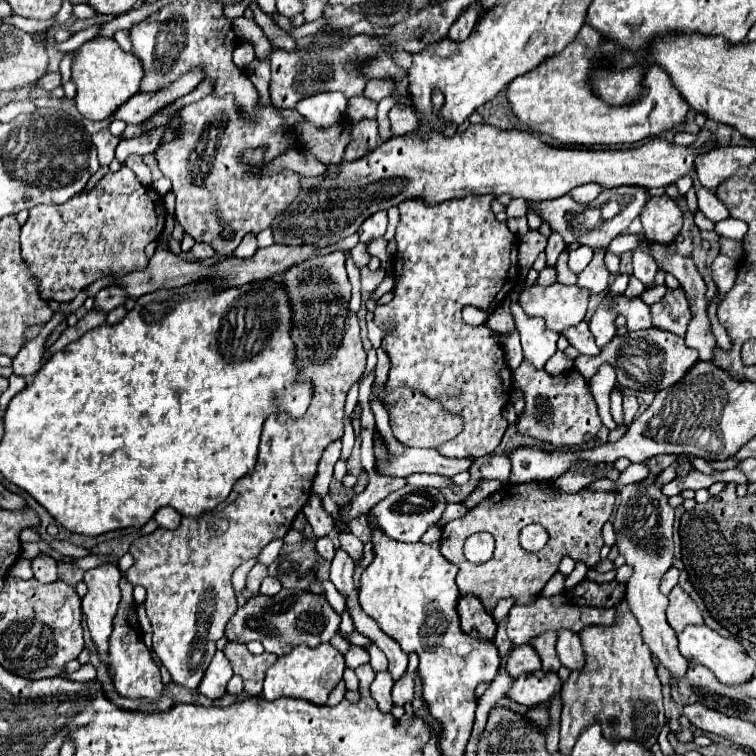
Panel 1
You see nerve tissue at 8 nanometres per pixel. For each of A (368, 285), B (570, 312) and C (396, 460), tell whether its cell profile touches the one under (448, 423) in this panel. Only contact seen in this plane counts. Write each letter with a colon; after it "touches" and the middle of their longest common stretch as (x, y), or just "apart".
A: apart
B: apart
C: touches (423, 447)

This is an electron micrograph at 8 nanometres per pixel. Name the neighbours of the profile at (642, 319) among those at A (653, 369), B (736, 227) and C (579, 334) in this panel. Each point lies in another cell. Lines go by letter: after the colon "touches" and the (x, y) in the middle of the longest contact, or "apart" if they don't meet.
A: touches (641, 329)
B: apart
C: apart

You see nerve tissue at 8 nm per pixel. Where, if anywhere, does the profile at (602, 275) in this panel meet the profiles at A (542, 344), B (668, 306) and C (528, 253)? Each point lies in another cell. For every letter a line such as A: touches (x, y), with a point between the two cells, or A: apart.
A: apart
B: apart
C: apart

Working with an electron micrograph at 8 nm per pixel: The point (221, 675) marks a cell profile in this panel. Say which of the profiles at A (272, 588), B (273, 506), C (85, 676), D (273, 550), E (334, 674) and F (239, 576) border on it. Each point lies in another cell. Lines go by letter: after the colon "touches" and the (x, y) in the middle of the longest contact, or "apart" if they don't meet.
A: apart
B: touches (206, 670)
C: apart
D: apart
E: apart
F: apart

